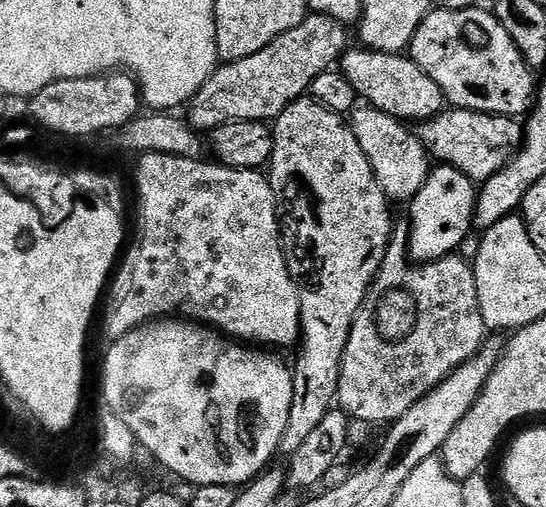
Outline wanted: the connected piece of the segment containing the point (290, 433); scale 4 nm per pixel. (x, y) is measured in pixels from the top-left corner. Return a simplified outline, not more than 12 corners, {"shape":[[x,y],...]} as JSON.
{"shape":[[345,116],[271,124],[302,342],[281,456],[337,402],[394,218]]}

